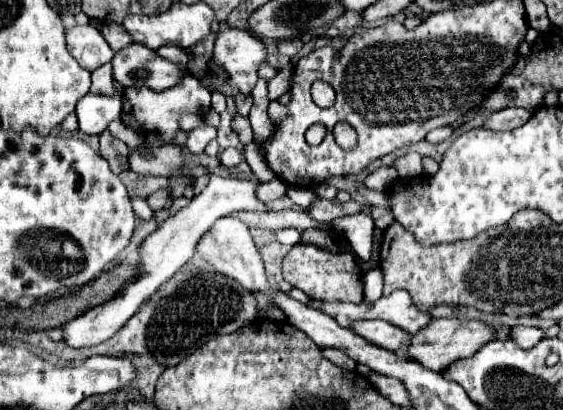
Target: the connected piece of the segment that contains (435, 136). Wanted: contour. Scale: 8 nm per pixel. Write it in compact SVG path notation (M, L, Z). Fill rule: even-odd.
M438 127L438 129L432 129L428 135L426 135L426 141L428 143L442 143L442 141L446 141L450 135L454 133L454 129L450 127Z

